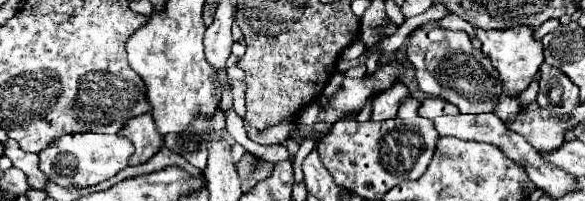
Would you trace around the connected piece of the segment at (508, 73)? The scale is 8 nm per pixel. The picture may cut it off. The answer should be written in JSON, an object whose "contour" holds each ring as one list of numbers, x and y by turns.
{"contour":[[526,26,508,28,508,30,480,30,480,28,476,28,476,36,482,42,486,56,490,58,490,62,494,64,494,68,500,74,504,94,516,96,522,90,526,90,528,84,534,80,540,64,544,62,542,44,532,38,532,30]]}

